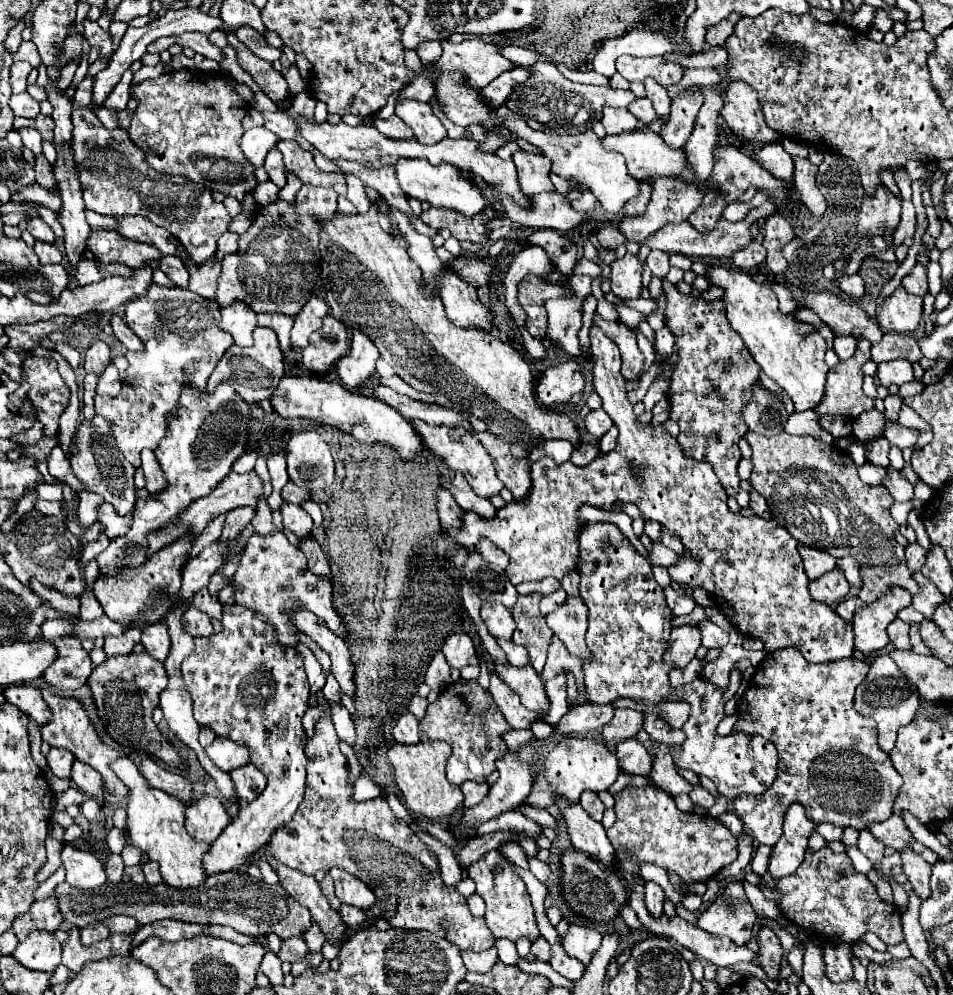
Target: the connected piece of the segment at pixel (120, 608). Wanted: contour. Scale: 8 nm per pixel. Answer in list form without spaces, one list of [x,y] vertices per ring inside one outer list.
[[[182,535],[180,539],[176,539],[176,543],[170,543],[168,547],[156,551],[144,563],[144,567],[124,569],[124,571],[120,571],[118,577],[102,577],[100,575],[94,583],[94,595],[100,601],[104,613],[110,619],[116,619],[116,623],[128,623],[128,619],[132,619],[132,615],[144,615],[144,619],[140,619],[140,623],[160,621],[170,611],[170,605],[162,605],[154,597],[156,597],[156,593],[160,593],[164,597],[176,599],[176,595],[180,591],[180,583],[182,583],[180,571],[190,561],[192,541],[194,541],[194,535]]]

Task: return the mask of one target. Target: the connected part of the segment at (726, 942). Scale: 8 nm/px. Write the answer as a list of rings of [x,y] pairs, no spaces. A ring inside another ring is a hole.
[[[636,877],[636,887],[632,887],[634,891],[628,893],[628,905],[636,911],[640,923],[652,933],[652,935],[658,935],[658,937],[666,937],[666,939],[672,939],[676,941],[678,945],[690,949],[692,953],[696,953],[698,957],[702,959],[708,959],[710,963],[718,965],[718,967],[728,967],[728,965],[734,965],[734,963],[740,963],[740,961],[752,961],[754,959],[754,951],[750,951],[748,947],[736,947],[730,939],[724,939],[724,937],[716,937],[716,935],[708,935],[706,931],[700,931],[694,923],[674,915],[674,917],[668,917],[668,915],[662,915],[660,919],[656,919],[654,915],[648,915],[648,909],[644,907],[644,881],[640,877]]]

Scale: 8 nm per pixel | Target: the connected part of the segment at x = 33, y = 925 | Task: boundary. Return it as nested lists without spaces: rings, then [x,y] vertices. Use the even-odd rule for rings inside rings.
[[[50,895],[46,899],[34,901],[32,907],[20,915],[20,919],[14,921],[12,931],[20,941],[26,939],[26,935],[34,929],[46,929],[46,931],[56,931],[62,925],[64,917],[60,915],[60,907],[56,907],[56,897]]]

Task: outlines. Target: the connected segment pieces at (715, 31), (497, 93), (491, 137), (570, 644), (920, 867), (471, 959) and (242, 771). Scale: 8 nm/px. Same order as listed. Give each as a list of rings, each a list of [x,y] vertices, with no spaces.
[[[734,13],[734,15],[728,15],[728,19],[724,19],[724,23],[708,27],[708,31],[706,31],[706,43],[708,45],[724,45],[726,39],[732,35],[734,25],[736,25],[738,19],[740,17]]]
[[[518,65],[516,69],[506,71],[504,75],[488,83],[488,87],[482,89],[482,95],[486,97],[488,105],[500,107],[510,97],[510,93],[516,89],[516,85],[522,85],[528,81],[528,71],[532,71],[528,65]]]
[[[496,127],[492,131],[486,131],[486,137],[484,137],[484,141],[478,141],[478,147],[484,153],[496,153],[498,147],[502,147],[510,141],[516,141],[516,139],[518,137],[512,135],[512,131],[504,131],[504,127]]]
[[[580,595],[568,597],[562,607],[546,615],[546,621],[554,631],[554,635],[560,637],[566,649],[576,657],[582,657],[582,655],[586,657],[586,643],[584,643],[586,619],[588,619],[588,609],[584,607],[584,601]]]
[[[908,849],[908,851],[902,851],[902,869],[908,881],[912,883],[912,891],[920,897],[920,901],[928,899],[928,891],[930,891],[928,881],[930,881],[932,865]]]
[[[492,947],[490,951],[482,951],[482,953],[470,953],[470,951],[462,951],[462,959],[468,971],[476,971],[476,973],[488,973],[492,969],[492,965],[496,963],[496,949]]]
[[[252,763],[230,771],[230,777],[234,781],[238,797],[244,801],[254,801],[266,787],[266,775]]]

